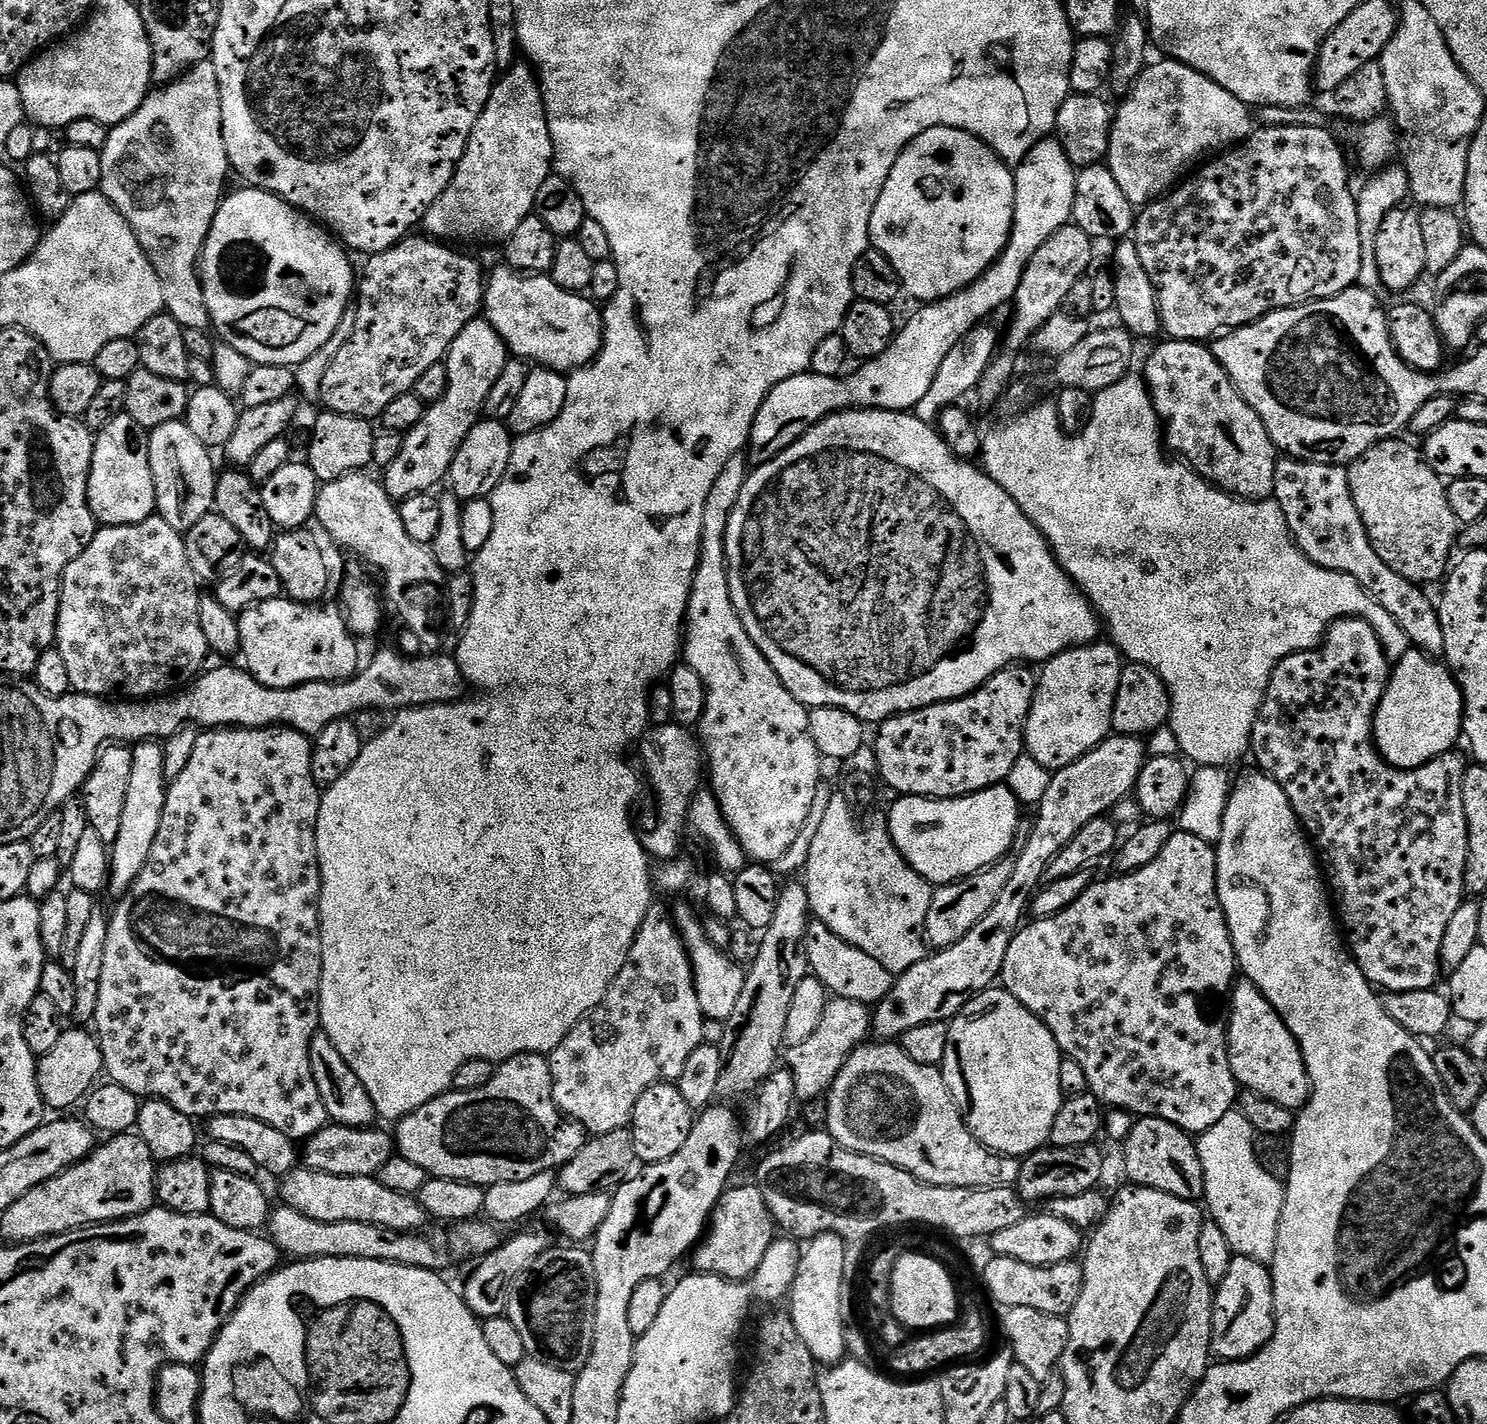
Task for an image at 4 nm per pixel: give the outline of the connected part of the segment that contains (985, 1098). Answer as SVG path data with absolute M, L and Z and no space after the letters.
M993 986L984 992L979 992L957 1016L952 1017L948 1024L946 1058L942 1065L942 1071L944 1081L954 1098L954 1102L960 1107L960 1111L964 1113L964 1125L972 1132L974 1139L993 1153L1001 1156L1023 1158L1032 1152L1037 1152L1038 1149L1045 1147L1049 1143L1054 1118L1058 1118L1058 1110L1064 1105L1066 1097L1062 1090L1062 1078L1060 1077L1061 1059L1062 1053L1058 1042L1054 1038L1054 1034L1050 1034L1050 1030L1046 1025L1034 1014L1030 1014L1030 1010L1026 1010L1026 1006L1022 1006L1022 1002L1018 1002L1018 998L1014 998L1014 994L1007 992L1003 986Z

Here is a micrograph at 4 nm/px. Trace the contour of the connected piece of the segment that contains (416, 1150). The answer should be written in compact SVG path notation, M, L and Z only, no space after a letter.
M523 1052L503 1061L494 1078L478 1090L449 1090L426 1102L416 1112L402 1117L394 1128L395 1151L409 1162L422 1166L432 1178L446 1178L489 1189L493 1184L526 1182L543 1171L563 1168L590 1138L581 1124L566 1122L560 1107L554 1102L554 1086L548 1056L538 1052Z

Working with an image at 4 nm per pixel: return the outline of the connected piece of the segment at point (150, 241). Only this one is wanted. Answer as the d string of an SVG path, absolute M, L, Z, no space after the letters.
M211 59L195 64L171 84L153 87L142 106L138 106L138 110L134 110L130 118L109 131L100 157L100 191L126 218L147 260L154 266L167 315L172 316L183 329L207 331L211 327L211 320L198 265L210 226L226 192L224 183L230 177L226 142L222 134L222 98L218 86L218 70L214 70Z

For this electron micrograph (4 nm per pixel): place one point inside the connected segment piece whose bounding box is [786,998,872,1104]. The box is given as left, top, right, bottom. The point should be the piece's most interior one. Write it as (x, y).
(814, 1063)

